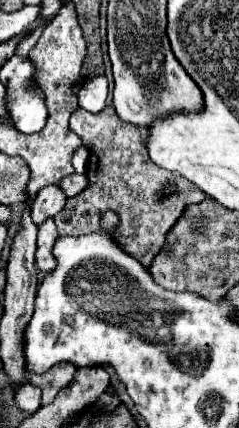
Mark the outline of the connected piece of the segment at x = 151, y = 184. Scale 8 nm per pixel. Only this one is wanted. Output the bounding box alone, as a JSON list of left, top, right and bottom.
[54,107,206,267]

